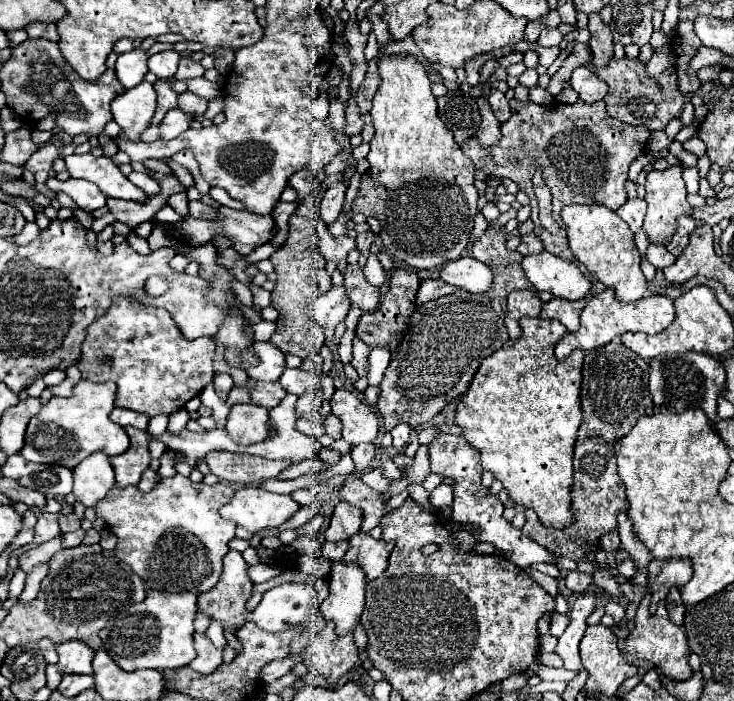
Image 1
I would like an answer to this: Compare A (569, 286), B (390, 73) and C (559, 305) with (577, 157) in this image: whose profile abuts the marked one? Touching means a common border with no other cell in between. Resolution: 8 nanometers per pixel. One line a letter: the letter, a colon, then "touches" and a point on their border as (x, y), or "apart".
A: touches (557, 255)
B: touches (467, 156)
C: apart

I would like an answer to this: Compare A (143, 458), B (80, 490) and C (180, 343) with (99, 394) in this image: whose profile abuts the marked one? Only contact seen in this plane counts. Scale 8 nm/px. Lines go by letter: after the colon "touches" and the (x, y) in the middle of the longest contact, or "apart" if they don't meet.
A: touches (124, 452)
B: touches (91, 454)
C: touches (105, 381)

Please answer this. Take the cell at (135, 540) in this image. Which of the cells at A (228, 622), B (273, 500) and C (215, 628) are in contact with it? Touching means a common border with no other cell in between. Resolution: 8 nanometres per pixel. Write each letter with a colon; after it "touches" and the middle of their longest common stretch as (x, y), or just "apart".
A: touches (219, 577)
B: touches (226, 504)
C: apart

